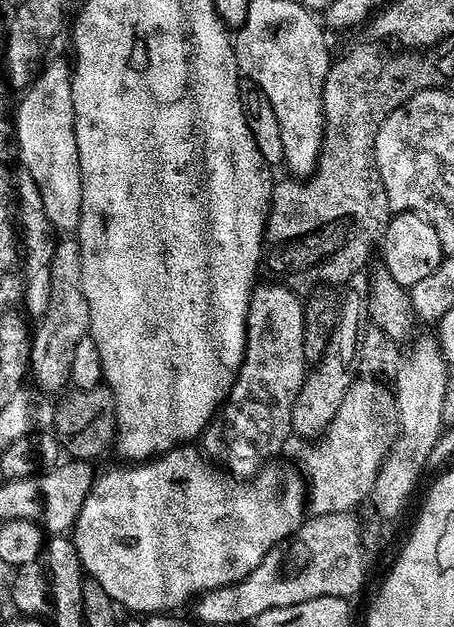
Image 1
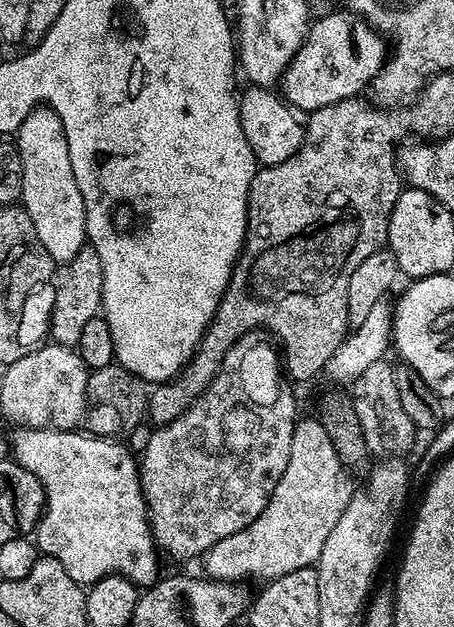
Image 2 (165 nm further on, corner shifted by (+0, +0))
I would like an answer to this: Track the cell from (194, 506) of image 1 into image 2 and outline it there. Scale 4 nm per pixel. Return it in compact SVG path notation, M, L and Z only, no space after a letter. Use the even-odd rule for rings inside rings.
M17 427L10 436L10 452L17 464L20 464L27 472L36 476L38 482L44 488L44 511L40 514L40 521L34 529L34 543L43 555L54 558L62 564L66 574L74 578L82 586L97 584L104 576L124 576L137 586L151 586L156 583L158 573L156 573L156 556L158 549L156 541L152 539L152 527L148 524L148 508L144 504L144 495L140 489L140 470L137 457L131 456L122 445L116 444L115 439L101 438L91 434L85 434L80 430L65 430L63 428L21 428Z

